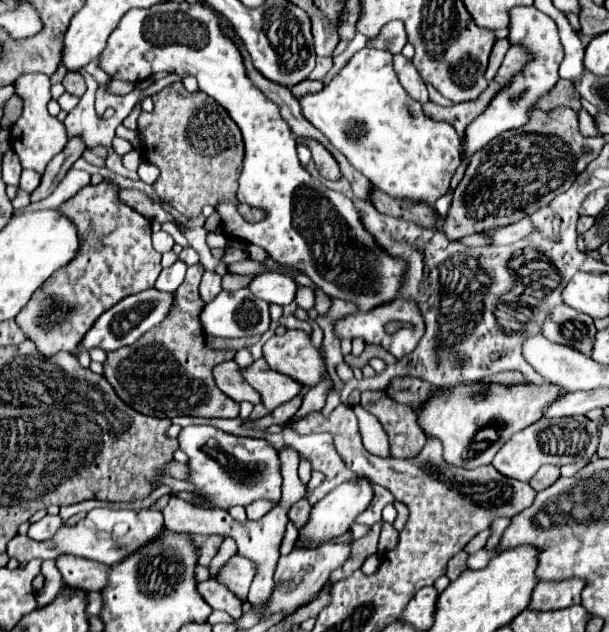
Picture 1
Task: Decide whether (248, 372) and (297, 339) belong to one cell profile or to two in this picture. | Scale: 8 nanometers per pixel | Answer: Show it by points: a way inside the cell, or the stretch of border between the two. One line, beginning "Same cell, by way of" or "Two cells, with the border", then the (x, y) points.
Two cells, with the border (263, 357), (271, 370), (289, 376), (290, 379), (295, 380), (302, 387)

